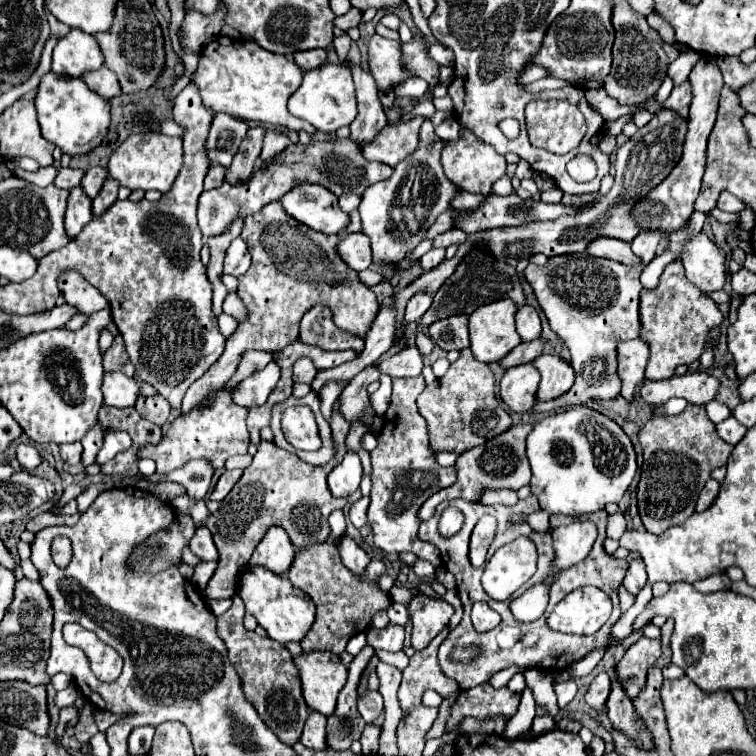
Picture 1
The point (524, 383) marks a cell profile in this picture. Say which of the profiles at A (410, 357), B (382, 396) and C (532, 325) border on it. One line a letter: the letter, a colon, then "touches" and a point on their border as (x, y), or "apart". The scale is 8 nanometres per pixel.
A: apart
B: apart
C: apart

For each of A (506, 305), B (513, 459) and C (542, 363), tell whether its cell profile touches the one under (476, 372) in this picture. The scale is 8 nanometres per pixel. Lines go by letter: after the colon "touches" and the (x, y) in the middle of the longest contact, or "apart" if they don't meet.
A: touches (475, 357)
B: touches (488, 439)
C: apart

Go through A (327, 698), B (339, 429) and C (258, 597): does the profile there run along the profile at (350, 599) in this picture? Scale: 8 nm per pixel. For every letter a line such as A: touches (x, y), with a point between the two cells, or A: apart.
A: touches (322, 650)
B: touches (313, 544)
C: touches (310, 598)

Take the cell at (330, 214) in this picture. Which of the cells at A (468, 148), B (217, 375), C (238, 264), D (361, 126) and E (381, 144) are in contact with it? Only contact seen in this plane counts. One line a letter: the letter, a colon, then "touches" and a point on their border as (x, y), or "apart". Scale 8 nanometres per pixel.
A: apart
B: touches (304, 223)
C: apart
D: apart
E: apart

